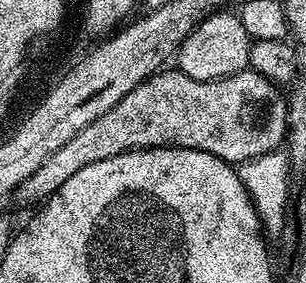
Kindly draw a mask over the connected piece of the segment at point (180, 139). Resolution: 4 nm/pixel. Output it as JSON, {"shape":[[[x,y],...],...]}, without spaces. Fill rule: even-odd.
{"shape":[[[163,68],[151,78],[146,78],[116,108],[108,108],[100,120],[92,120],[88,128],[76,132],[64,148],[56,148],[28,180],[18,185],[16,198],[22,202],[41,204],[51,198],[58,189],[80,168],[88,168],[88,164],[96,164],[100,160],[108,160],[117,154],[129,150],[151,150],[154,146],[179,146],[192,148],[200,152],[215,154],[220,160],[231,164],[249,162],[252,158],[259,158],[265,154],[273,154],[286,141],[286,121],[288,120],[288,98],[285,93],[271,79],[265,78],[249,68],[236,72],[231,78],[219,78],[217,82],[201,82],[192,80],[192,76],[183,74],[177,68]]]}

